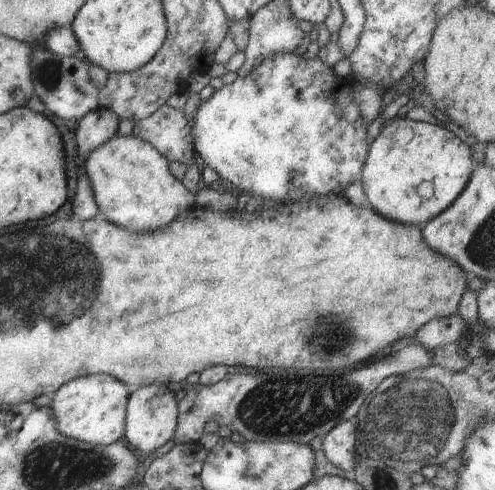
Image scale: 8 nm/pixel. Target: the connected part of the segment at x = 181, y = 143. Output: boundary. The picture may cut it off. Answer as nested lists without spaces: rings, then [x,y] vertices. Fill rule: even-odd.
[[[162,105],[150,116],[135,122],[133,135],[147,140],[170,163],[177,160],[192,167],[201,162],[193,147],[191,125],[184,109]]]

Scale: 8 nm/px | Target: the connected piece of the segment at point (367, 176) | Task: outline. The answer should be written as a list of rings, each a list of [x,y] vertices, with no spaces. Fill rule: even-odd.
[[[394,117],[369,146],[361,172],[363,190],[368,205],[379,215],[402,224],[422,226],[458,198],[476,167],[474,162],[470,147],[444,124]],[[426,182],[434,188],[428,198],[418,192]]]

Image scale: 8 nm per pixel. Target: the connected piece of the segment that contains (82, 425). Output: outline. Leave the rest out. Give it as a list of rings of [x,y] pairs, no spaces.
[[[106,373],[78,377],[55,390],[49,403],[58,432],[64,436],[92,443],[109,445],[125,435],[125,416],[129,396],[127,384]]]

